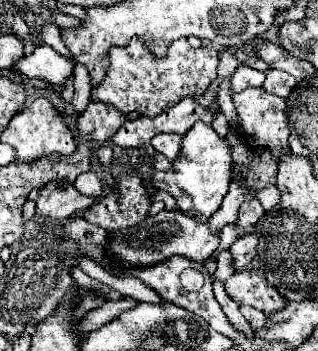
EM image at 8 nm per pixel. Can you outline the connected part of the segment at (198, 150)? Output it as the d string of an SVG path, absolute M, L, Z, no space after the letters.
M197 121L191 131L183 137L181 155L173 161L169 171L153 173L153 187L171 193L177 199L177 209L189 215L197 215L201 221L207 221L219 207L223 197L227 195L229 183L233 179L231 173L231 147L225 137L221 137L211 125Z

